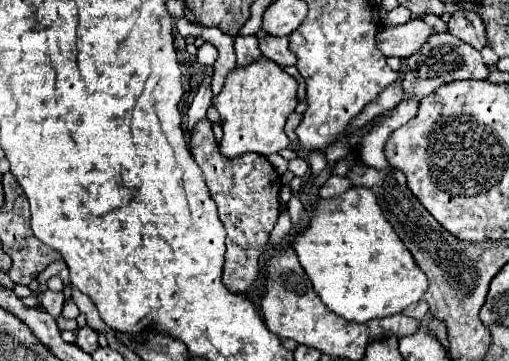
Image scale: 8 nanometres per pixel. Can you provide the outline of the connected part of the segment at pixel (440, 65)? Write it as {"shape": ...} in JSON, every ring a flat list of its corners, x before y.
{"shape":[[435,33,433,37,429,37,429,41,423,45,421,51,405,59,401,73,401,87,403,87,403,97,427,97,445,83,457,79,487,79,487,75,489,69,475,47,463,43,451,33]]}

